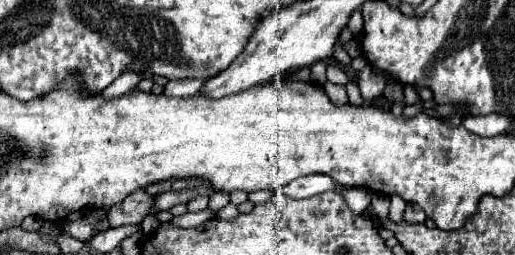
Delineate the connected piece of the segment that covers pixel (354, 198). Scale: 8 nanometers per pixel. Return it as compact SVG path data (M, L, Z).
M354 187L354 189L340 189L338 191L344 199L346 199L346 203L350 205L350 209L354 211L354 213L358 213L358 215L362 215L366 209L368 209L368 205L370 205L370 199L372 199L372 193L368 191L368 189L362 189L362 187Z

